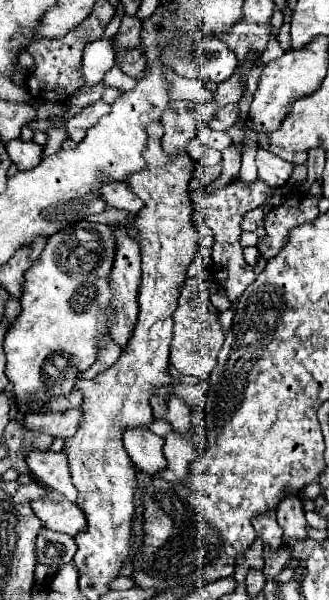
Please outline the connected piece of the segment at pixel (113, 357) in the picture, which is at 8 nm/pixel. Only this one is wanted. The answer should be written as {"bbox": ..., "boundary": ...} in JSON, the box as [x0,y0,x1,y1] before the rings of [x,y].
{"bbox":[77,338,120,378],"boundary":[[[102,338],[102,342],[98,342],[100,344],[100,348],[98,348],[98,358],[96,358],[96,362],[88,368],[88,370],[84,370],[82,373],[78,373],[77,378],[92,378],[94,374],[98,374],[98,372],[102,372],[104,368],[110,368],[116,360],[118,360],[118,354],[120,354],[120,346],[114,342],[114,338]]]}

